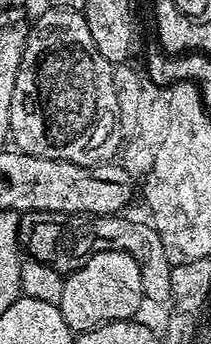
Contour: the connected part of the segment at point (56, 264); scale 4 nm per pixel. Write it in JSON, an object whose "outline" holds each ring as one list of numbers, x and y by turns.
{"outline":[[37,211,19,218,19,240,32,258,51,265,58,273,69,274,84,265,90,257,105,251,117,251,117,245,129,245,129,229,121,223,121,215,94,213,50,213]]}

